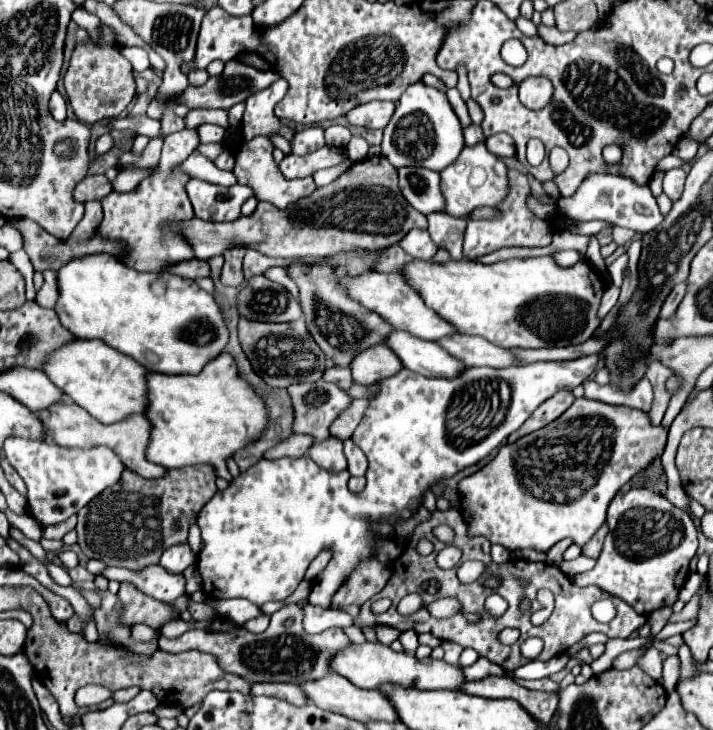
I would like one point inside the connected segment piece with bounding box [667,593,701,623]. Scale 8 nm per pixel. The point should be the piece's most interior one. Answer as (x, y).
(690, 610)

